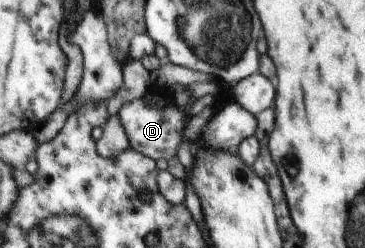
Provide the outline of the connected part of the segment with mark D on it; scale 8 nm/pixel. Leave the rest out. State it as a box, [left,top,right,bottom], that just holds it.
[118,98,187,161]

